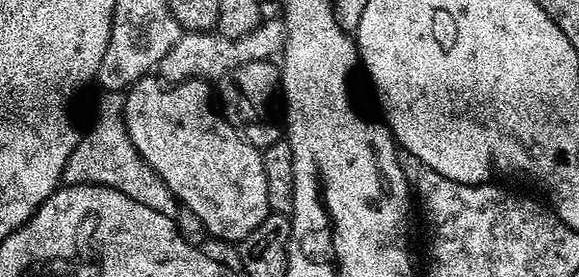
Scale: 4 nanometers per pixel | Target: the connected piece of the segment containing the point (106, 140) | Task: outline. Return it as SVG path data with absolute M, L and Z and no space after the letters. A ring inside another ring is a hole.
M110 91L101 96L96 103L96 112L92 115L92 124L85 131L83 128L66 161L63 182L113 187L126 193L126 197L134 197L134 201L139 201L149 209L176 216L180 212L181 204L177 203L162 177L158 177L156 170L140 156L138 149L134 149L130 141L128 126L124 124L124 95L118 91Z

